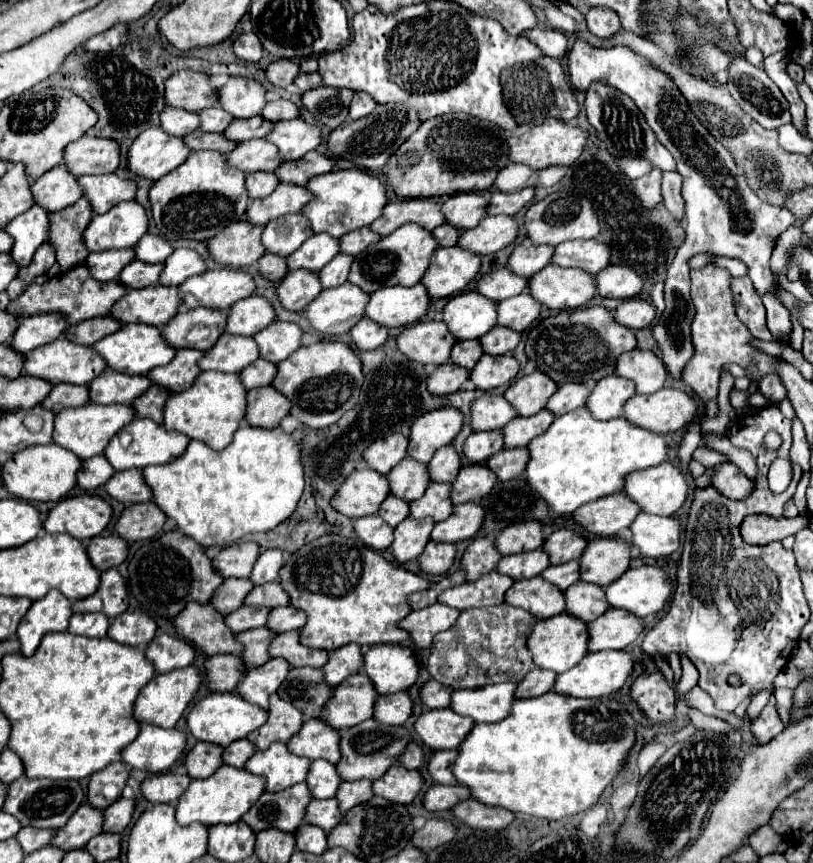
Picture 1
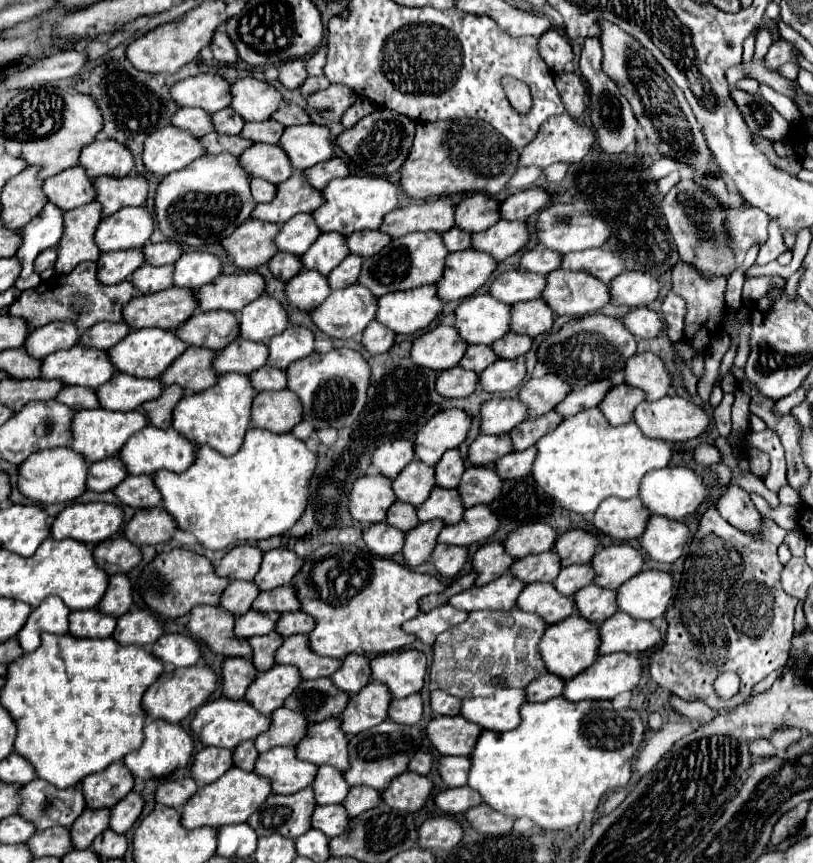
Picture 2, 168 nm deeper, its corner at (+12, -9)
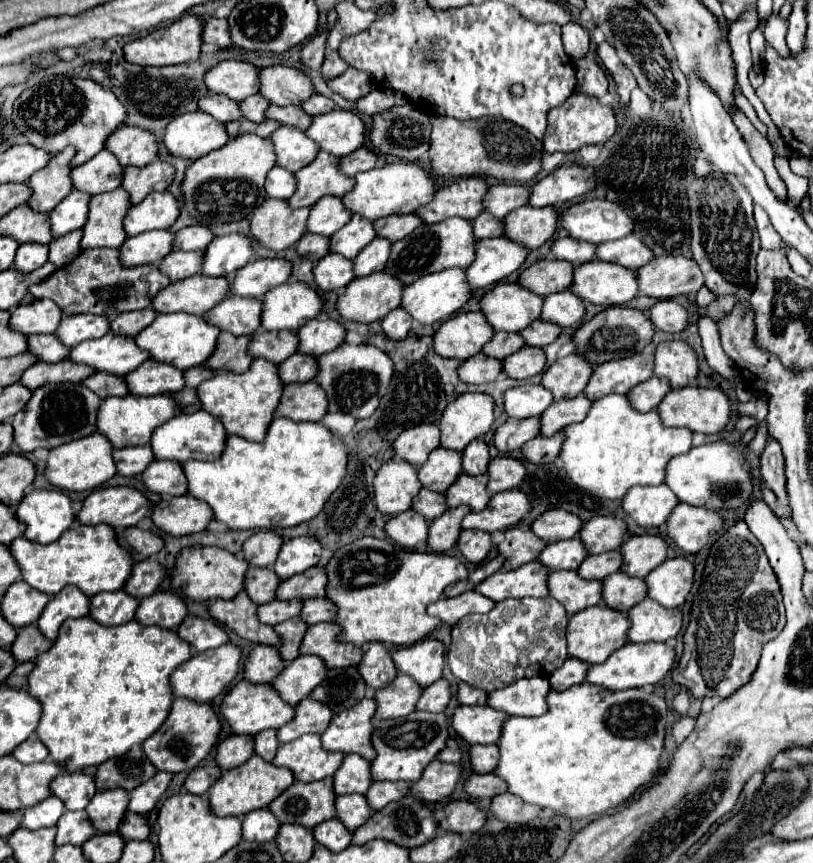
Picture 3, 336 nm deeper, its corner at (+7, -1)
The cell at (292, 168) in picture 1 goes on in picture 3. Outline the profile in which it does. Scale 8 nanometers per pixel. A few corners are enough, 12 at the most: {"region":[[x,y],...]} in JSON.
{"region":[[360,148],[344,156],[344,174],[374,168],[378,162],[374,150]]}

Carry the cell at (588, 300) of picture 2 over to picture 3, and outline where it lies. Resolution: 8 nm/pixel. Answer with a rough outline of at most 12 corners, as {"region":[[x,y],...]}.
{"region":[[592,260],[576,266],[570,290],[590,304],[638,296],[636,272]]}

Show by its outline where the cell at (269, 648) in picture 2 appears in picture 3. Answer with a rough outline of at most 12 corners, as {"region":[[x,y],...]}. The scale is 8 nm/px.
{"region":[[300,618],[282,622],[280,654],[286,662],[300,656],[308,624]]}

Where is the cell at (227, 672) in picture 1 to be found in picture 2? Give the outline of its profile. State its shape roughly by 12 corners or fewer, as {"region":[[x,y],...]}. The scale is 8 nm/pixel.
{"region":[[225,658],[221,694],[241,700],[257,670],[245,658]]}

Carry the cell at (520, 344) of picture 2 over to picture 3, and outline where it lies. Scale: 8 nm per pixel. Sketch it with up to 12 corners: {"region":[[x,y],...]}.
{"region":[[536,320],[520,332],[528,346],[552,344],[562,332],[552,322]]}

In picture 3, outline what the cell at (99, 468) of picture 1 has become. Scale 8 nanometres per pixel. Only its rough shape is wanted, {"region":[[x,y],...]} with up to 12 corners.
{"region":[[150,444],[114,450],[118,474],[142,474],[152,460]]}

